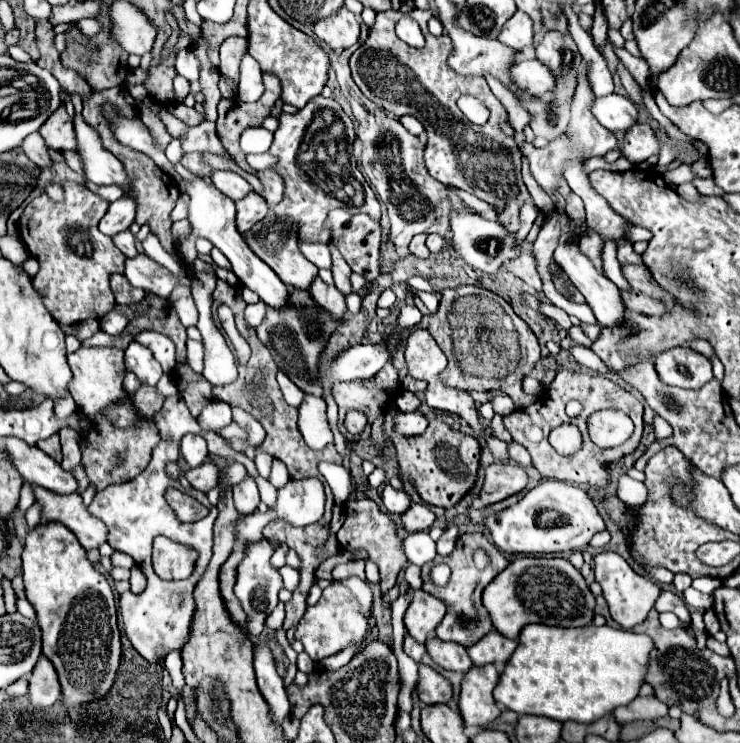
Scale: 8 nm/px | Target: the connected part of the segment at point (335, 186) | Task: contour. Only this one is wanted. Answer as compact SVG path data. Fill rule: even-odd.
M316 96L296 114L282 112L278 120L280 120L280 126L274 132L274 142L270 146L270 154L280 158L280 162L274 168L282 174L282 178L286 182L286 190L284 190L284 200L278 206L274 206L274 214L292 218L298 224L302 240L322 242L322 244L330 242L330 230L326 228L326 218L328 218L328 212L334 208L346 208L352 214L364 212L370 218L380 220L380 202L376 200L374 190L368 186L368 182L364 180L364 176L356 168L356 162L352 156L352 144L356 140L354 124L334 98Z

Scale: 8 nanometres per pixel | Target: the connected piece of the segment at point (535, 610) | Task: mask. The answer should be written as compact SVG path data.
M518 558L508 564L508 568L486 586L482 594L484 606L490 612L494 628L504 634L506 638L518 638L520 630L528 624L546 624L546 626L562 626L562 628L578 628L588 626L594 618L594 594L590 592L588 584L584 582L582 574L564 558Z

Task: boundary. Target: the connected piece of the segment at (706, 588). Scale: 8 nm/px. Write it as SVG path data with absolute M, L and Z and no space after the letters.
M701 577L693 579L691 586L706 594L712 594L712 592L721 585L722 581L720 579L712 577Z

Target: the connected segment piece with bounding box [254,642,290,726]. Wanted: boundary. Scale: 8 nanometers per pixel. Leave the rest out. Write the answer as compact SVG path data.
M256 642L256 652L254 652L254 668L256 668L256 684L266 698L266 704L270 706L270 720L274 724L282 724L282 720L290 714L290 702L286 696L286 688L276 674L274 668L274 656L266 642Z

